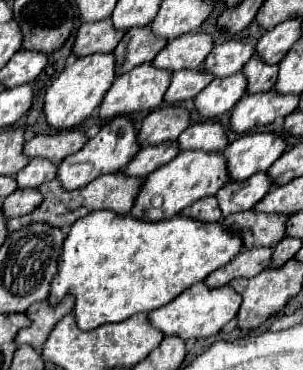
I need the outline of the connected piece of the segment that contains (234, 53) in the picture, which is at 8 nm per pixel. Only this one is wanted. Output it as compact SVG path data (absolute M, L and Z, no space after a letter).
M229 39L221 45L215 45L209 57L205 59L203 69L215 77L227 77L243 69L243 65L253 57L255 45L245 43L243 39Z

